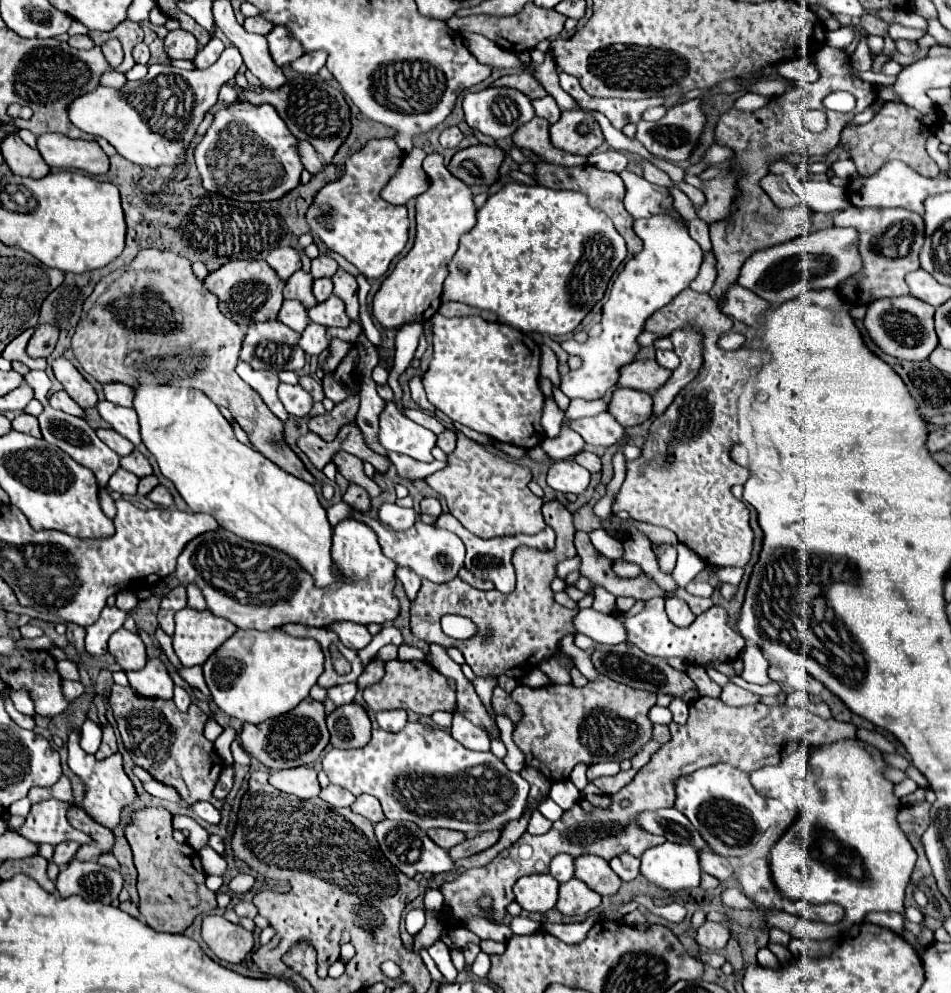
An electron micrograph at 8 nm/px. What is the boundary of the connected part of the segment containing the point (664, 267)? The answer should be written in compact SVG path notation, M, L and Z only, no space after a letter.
M669 215L637 219L635 233L643 241L643 251L631 257L613 281L609 301L603 307L601 335L589 337L585 343L577 343L575 339L561 343L567 353L577 355L583 361L579 369L561 376L560 389L569 399L599 399L617 383L619 369L635 361L641 349L637 337L643 333L645 321L685 291L703 263L701 247L689 237L687 229Z

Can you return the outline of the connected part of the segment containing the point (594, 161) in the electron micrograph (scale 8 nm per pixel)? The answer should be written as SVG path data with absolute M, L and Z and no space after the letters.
M609 149L609 151L605 151L605 153L593 153L587 163L589 163L589 165L595 165L595 167L599 167L599 169L603 169L603 171L621 173L621 171L627 167L629 159L627 159L623 153L619 153L619 151L615 151L615 149Z

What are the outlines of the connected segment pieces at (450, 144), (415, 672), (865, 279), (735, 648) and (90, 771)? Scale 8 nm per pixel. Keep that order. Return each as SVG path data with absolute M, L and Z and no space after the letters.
M447 127L447 129L441 131L441 135L439 135L439 143L441 143L445 149L457 147L461 139L463 139L463 133L459 131L459 127Z
M399 659L387 661L383 679L367 687L363 691L363 697L365 697L367 707L373 711L405 709L405 711L415 711L419 715L427 715L427 717L431 717L435 711L455 713L453 689L449 687L447 679L425 661L399 661Z
M851 205L835 215L833 225L853 227L859 231L859 255L863 259L863 267L855 277L837 285L839 295L849 305L869 305L875 299L901 297L909 293L905 275L919 269L919 251L925 239L925 223L921 215L907 209L863 209Z
M653 597L649 601L645 601L645 609L641 613L637 613L633 617L621 615L621 619L623 619L623 625L629 633L629 643L637 645L641 651L645 651L649 655L657 655L663 659L681 657L681 659L695 663L695 665L703 665L703 663L713 661L713 659L719 659L725 663L725 661L737 659L741 649L745 647L745 639L729 625L727 611L719 605L711 607L703 615L699 615L687 629L675 627L667 619L667 613L663 609L663 597Z
M71 733L69 735L69 767L75 775L79 775L83 779L83 783L87 785L87 793L85 793L85 811L97 821L101 823L103 827L109 827L113 829L117 823L119 823L119 817L121 817L121 811L133 803L137 799L135 795L135 789L133 789L133 783L131 779L125 775L123 771L123 763L121 763L121 755L115 753L113 757L105 759L105 761L97 761L93 755L87 755L81 747L79 747L79 739L81 735L79 733Z

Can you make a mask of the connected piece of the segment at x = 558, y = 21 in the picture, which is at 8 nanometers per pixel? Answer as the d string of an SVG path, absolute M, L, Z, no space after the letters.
M531 1L517 13L511 17L491 17L491 15L473 15L473 17L451 17L447 21L447 25L455 31L471 31L471 33L479 33L483 37L487 37L489 41L497 43L501 49L511 51L511 53L521 53L521 51L531 51L535 49L537 43L541 43L543 39L551 39L555 35L559 35L563 31L567 17L557 13L555 9L541 9L537 5L533 5Z

